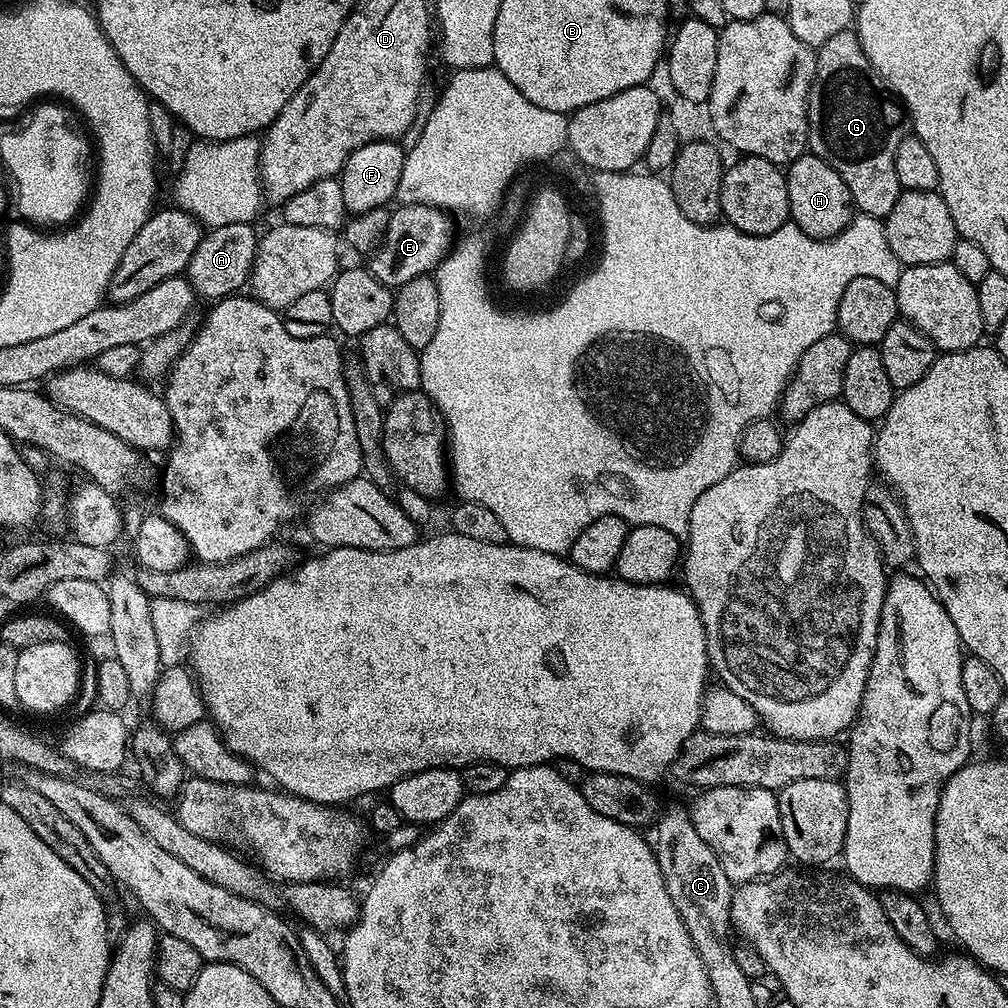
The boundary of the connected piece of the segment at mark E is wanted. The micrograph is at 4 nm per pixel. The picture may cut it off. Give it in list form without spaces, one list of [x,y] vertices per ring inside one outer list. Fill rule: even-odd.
[[[405,204],[399,205],[400,209],[393,211],[389,218],[389,228],[385,232],[382,243],[380,260],[367,261],[366,267],[378,282],[385,284],[387,288],[401,288],[406,282],[410,282],[419,276],[427,276],[438,267],[444,257],[452,251],[453,217],[447,211],[434,205]]]

